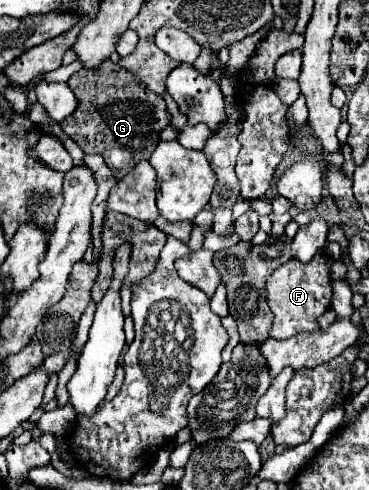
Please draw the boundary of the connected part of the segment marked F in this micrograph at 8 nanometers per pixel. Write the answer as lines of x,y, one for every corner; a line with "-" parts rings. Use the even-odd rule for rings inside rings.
319,250
309,262
299,262
291,258
283,266
279,266
267,278
267,298
273,312
273,328
271,338
291,338
301,332
319,332
317,318
331,308
333,288
331,288
331,266
325,250

